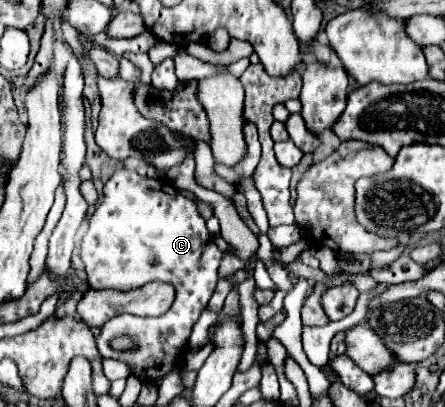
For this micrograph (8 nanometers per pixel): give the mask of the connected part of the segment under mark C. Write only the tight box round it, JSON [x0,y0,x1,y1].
[81,170,221,382]

